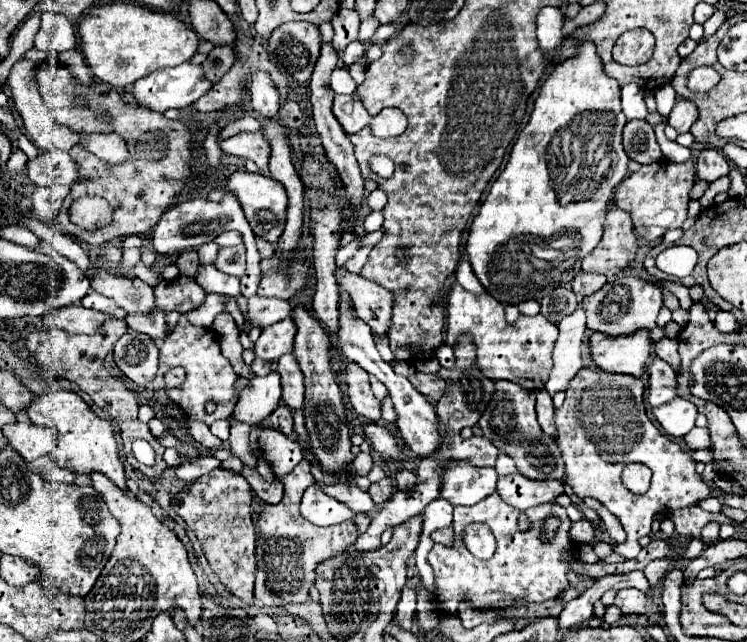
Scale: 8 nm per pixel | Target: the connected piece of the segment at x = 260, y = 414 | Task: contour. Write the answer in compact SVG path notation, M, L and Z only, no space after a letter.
M268 373L266 377L252 377L246 389L240 393L240 401L234 407L232 417L236 421L256 425L276 411L280 401L280 375Z

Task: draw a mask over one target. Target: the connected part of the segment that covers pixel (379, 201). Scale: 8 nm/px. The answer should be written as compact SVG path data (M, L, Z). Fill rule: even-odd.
M376 189L376 191L372 191L372 193L368 195L368 207L370 207L372 211L384 209L384 205L386 205L386 193L384 193L384 191Z

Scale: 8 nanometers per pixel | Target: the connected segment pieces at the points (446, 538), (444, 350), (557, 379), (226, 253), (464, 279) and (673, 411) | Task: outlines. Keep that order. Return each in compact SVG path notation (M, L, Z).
M444 527L444 529L438 529L430 535L430 539L434 543L442 543L442 545L452 545L452 537L454 537L454 531L452 527Z
M440 345L440 349L436 351L436 357L438 357L442 367L450 369L454 365L454 355L452 355L452 347L450 345Z
M578 307L572 315L564 317L558 323L560 335L554 347L554 367L550 371L546 391L550 397L554 397L558 391L566 391L568 383L576 373L582 369L580 349L582 349L582 337L586 333L586 313L582 307Z
M236 245L236 247L220 247L218 249L218 257L216 257L216 269L228 275L236 275L242 277L244 269L246 269L246 249L244 245Z
M460 239L460 253L462 253L462 259L460 259L460 265L458 265L458 269L456 269L456 281L458 281L464 289L468 289L468 291L472 291L472 293L476 293L476 295L478 295L478 293L484 293L484 287L480 285L480 281L476 279L476 275L474 275L470 263L466 261L464 245L466 245L466 239Z
M676 397L676 401L668 401L668 405L652 407L654 417L662 425L664 433L670 437L684 437L692 427L698 417L698 409L694 403Z

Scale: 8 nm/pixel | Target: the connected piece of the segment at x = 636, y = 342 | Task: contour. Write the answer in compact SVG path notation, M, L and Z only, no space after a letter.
M636 331L626 337L606 337L604 333L590 335L590 355L598 369L606 373L624 373L640 377L646 361L652 357L652 341L646 331Z

